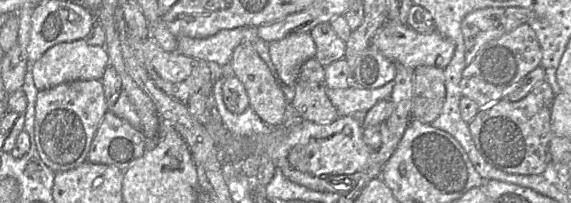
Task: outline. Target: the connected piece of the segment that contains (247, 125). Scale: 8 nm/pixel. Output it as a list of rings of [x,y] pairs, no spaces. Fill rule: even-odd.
[[[218,81],[214,83],[213,96],[223,124],[231,133],[246,139],[251,139],[263,135],[269,129],[272,129],[251,107],[248,107],[241,114],[235,114],[229,111],[224,102],[220,82]]]

